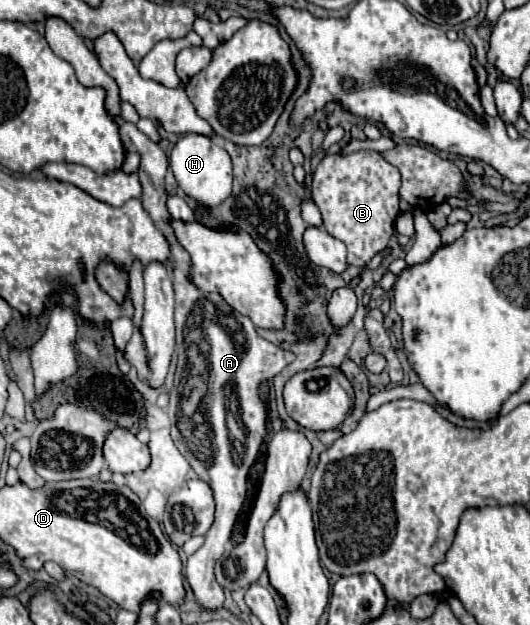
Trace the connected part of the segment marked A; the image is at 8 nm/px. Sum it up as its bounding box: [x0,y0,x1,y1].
[45,17,293,609]

